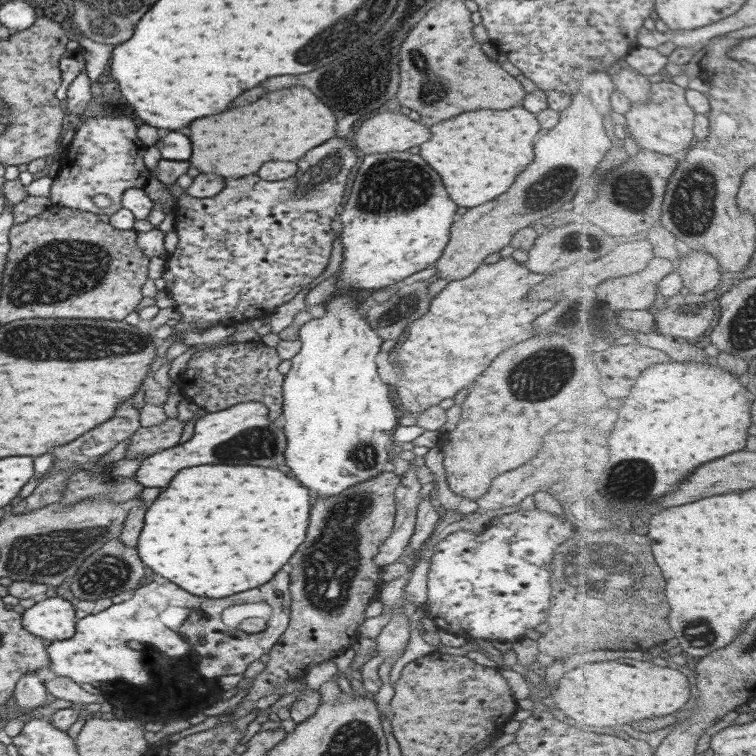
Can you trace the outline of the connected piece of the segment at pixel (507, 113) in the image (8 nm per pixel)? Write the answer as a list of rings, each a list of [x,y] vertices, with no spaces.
[[[523,108],[463,112],[451,120],[433,124],[431,140],[419,146],[419,156],[443,180],[449,198],[463,208],[473,208],[503,194],[515,176],[533,160],[533,138],[539,124]]]

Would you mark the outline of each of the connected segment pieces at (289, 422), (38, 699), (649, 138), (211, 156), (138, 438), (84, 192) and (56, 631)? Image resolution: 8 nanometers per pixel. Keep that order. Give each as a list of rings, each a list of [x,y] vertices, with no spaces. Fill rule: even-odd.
[[[349,290],[333,294],[324,303],[322,317],[312,318],[301,325],[297,338],[299,352],[290,358],[291,368],[284,374],[282,382],[285,466],[293,472],[299,484],[323,498],[337,496],[345,488],[383,472],[383,464],[392,457],[387,447],[393,442],[392,433],[398,424],[390,387],[379,378],[374,362],[382,340],[367,324],[367,314],[358,313],[360,303],[347,296],[352,296]]]
[[[37,670],[23,674],[15,683],[12,692],[12,702],[17,713],[29,713],[42,707],[47,700],[47,691],[37,677]]]
[[[661,81],[652,84],[650,100],[645,104],[632,104],[625,114],[626,129],[642,149],[649,149],[665,155],[680,157],[695,143],[696,116],[686,98],[687,88],[672,82]]]
[[[295,86],[261,96],[257,102],[225,110],[189,124],[190,166],[203,174],[239,178],[255,174],[263,162],[301,158],[307,150],[335,136],[335,116],[307,88]]]
[[[166,417],[161,424],[155,426],[140,426],[129,438],[127,451],[123,458],[125,460],[139,460],[141,456],[166,449],[177,444],[179,436],[186,422],[179,422],[177,418]]]
[[[83,118],[75,125],[70,144],[65,149],[65,157],[57,160],[59,168],[52,178],[49,202],[68,209],[99,212],[92,202],[95,194],[109,197],[111,204],[100,212],[111,215],[121,208],[121,194],[127,188],[142,189],[150,178],[142,159],[145,146],[135,134],[135,124],[129,118]]]
[[[54,594],[44,596],[21,616],[24,630],[45,643],[68,640],[75,633],[74,606]]]

